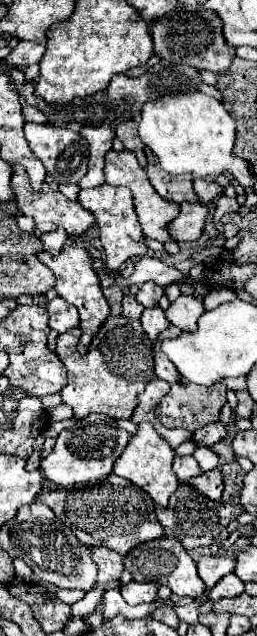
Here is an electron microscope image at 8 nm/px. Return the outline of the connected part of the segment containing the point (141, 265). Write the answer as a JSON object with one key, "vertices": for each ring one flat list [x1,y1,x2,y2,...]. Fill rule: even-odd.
{"vertices":[[141,257,135,263,135,271,129,277,121,277,121,275,107,275,103,271,99,271,99,279,101,279,101,287,109,287,109,285,121,285,121,287,129,287,129,285,143,285,147,281,153,281,161,287,169,285,169,283,183,283,187,275,165,265,161,259,155,257]]}

